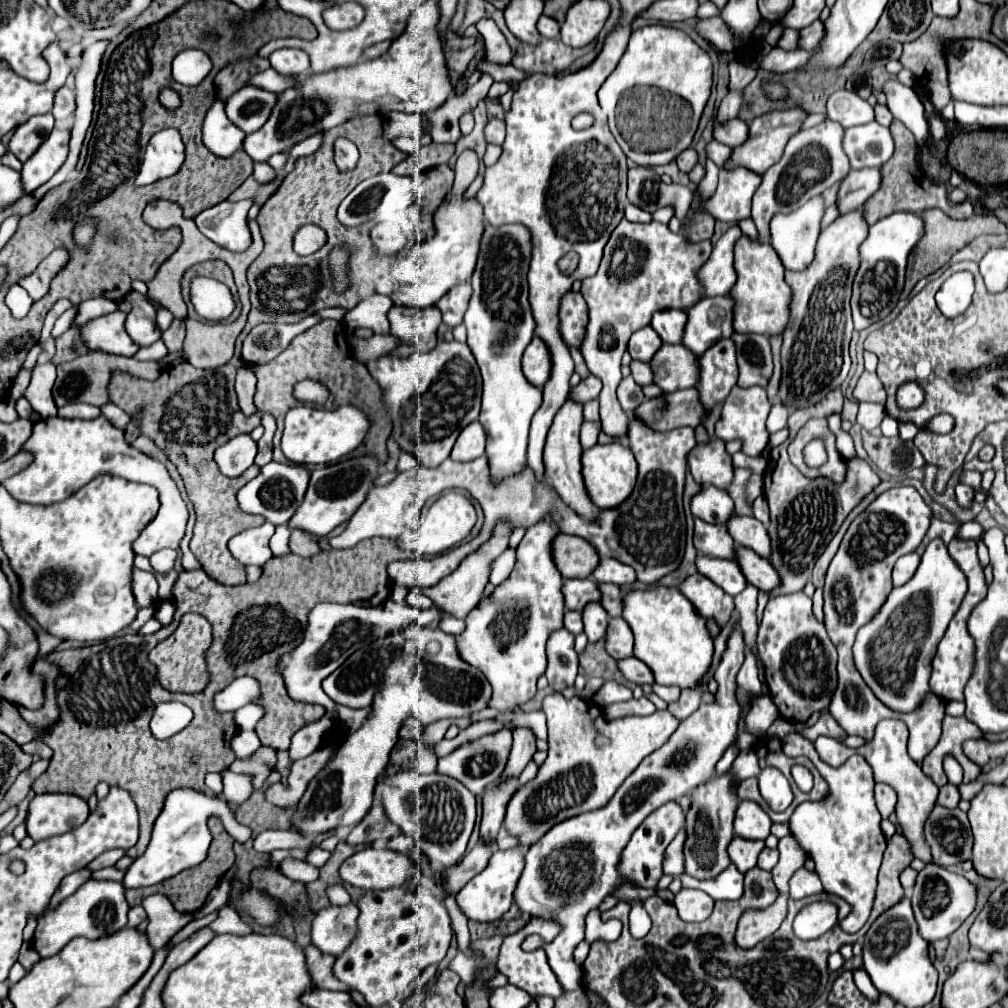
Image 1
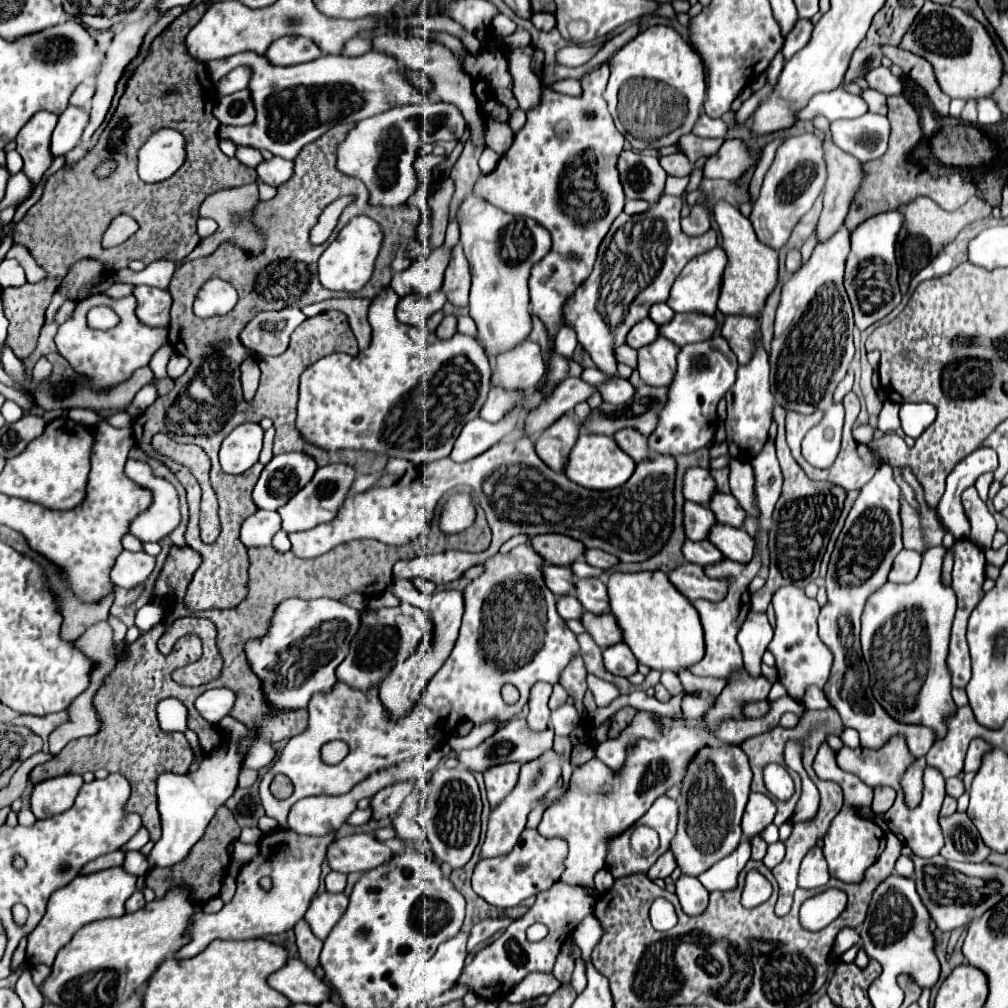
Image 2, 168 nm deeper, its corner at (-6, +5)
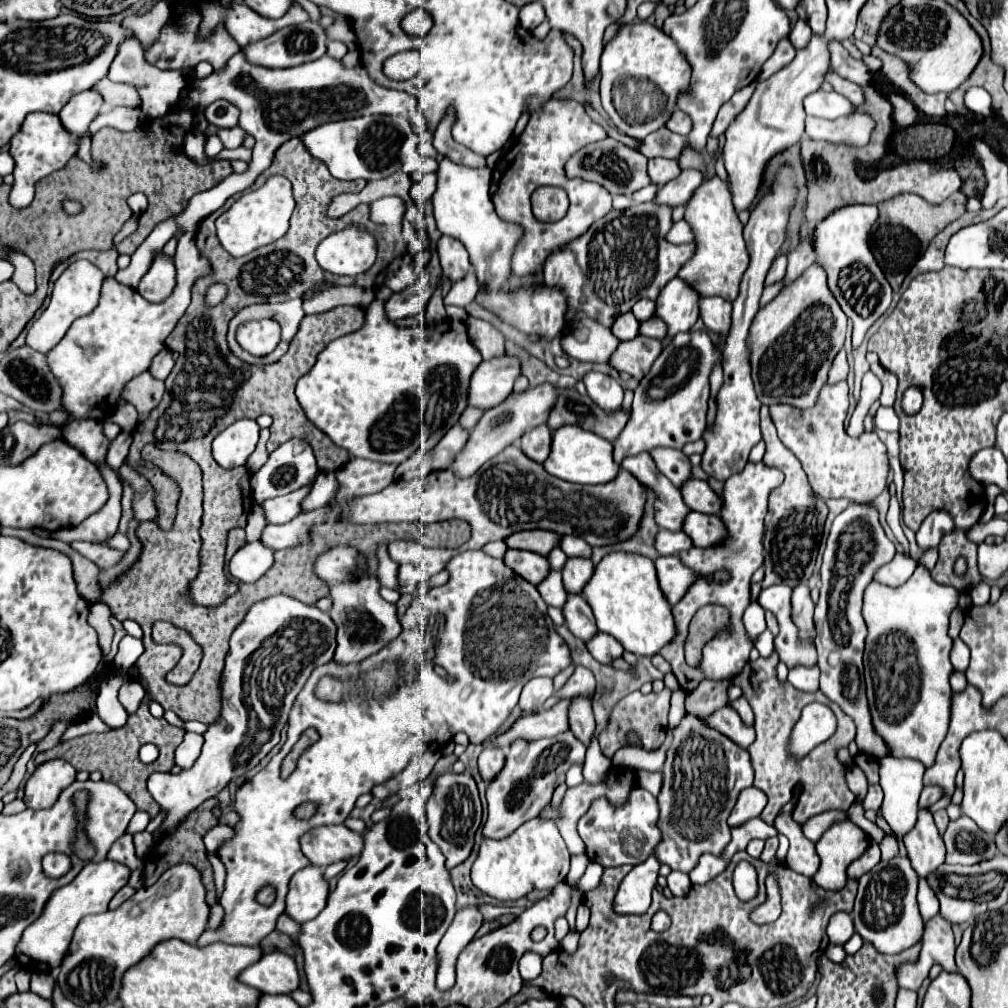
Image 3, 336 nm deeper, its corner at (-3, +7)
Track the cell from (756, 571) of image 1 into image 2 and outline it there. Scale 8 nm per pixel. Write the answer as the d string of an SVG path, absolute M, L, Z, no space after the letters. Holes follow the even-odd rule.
M714 523L712 529L708 531L708 541L724 553L726 559L748 563L754 553L754 541L752 537L746 535L744 529L740 527L730 527L724 523Z

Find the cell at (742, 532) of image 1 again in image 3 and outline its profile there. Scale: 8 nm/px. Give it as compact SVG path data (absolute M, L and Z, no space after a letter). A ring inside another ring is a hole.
M689 479L681 487L681 493L685 503L691 507L691 511L705 515L717 515L721 511L721 495L717 495L705 481Z

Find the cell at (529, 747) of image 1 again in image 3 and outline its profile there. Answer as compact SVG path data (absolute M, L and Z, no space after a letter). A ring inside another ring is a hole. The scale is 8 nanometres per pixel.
M535 677L531 679L521 693L521 701L519 707L525 713L537 713L541 711L543 703L553 695L553 679L549 677Z

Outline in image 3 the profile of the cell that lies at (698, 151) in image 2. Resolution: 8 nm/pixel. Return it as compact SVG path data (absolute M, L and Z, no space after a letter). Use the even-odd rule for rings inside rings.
M663 127L663 129L659 129L659 131L651 133L651 135L647 135L647 137L643 139L643 145L641 145L639 151L641 151L645 157L649 157L649 159L651 159L651 157L679 159L679 155L681 155L681 151L683 151L685 145L689 145L687 137L677 135L677 133L669 131L667 127Z

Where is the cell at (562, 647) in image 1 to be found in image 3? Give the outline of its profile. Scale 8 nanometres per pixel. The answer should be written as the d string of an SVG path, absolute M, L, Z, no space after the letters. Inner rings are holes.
M571 697L569 703L569 729L575 733L579 741L589 743L595 731L595 719L591 711L591 701L587 697Z

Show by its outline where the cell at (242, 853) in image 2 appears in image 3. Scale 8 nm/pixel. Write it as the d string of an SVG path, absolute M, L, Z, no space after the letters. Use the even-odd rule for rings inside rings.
M219 825L219 827L211 829L209 835L205 835L205 847L207 847L207 851L209 851L211 855L217 855L217 851L221 849L221 845L227 843L227 841L231 841L233 837L235 837L233 827L229 827L229 825Z

